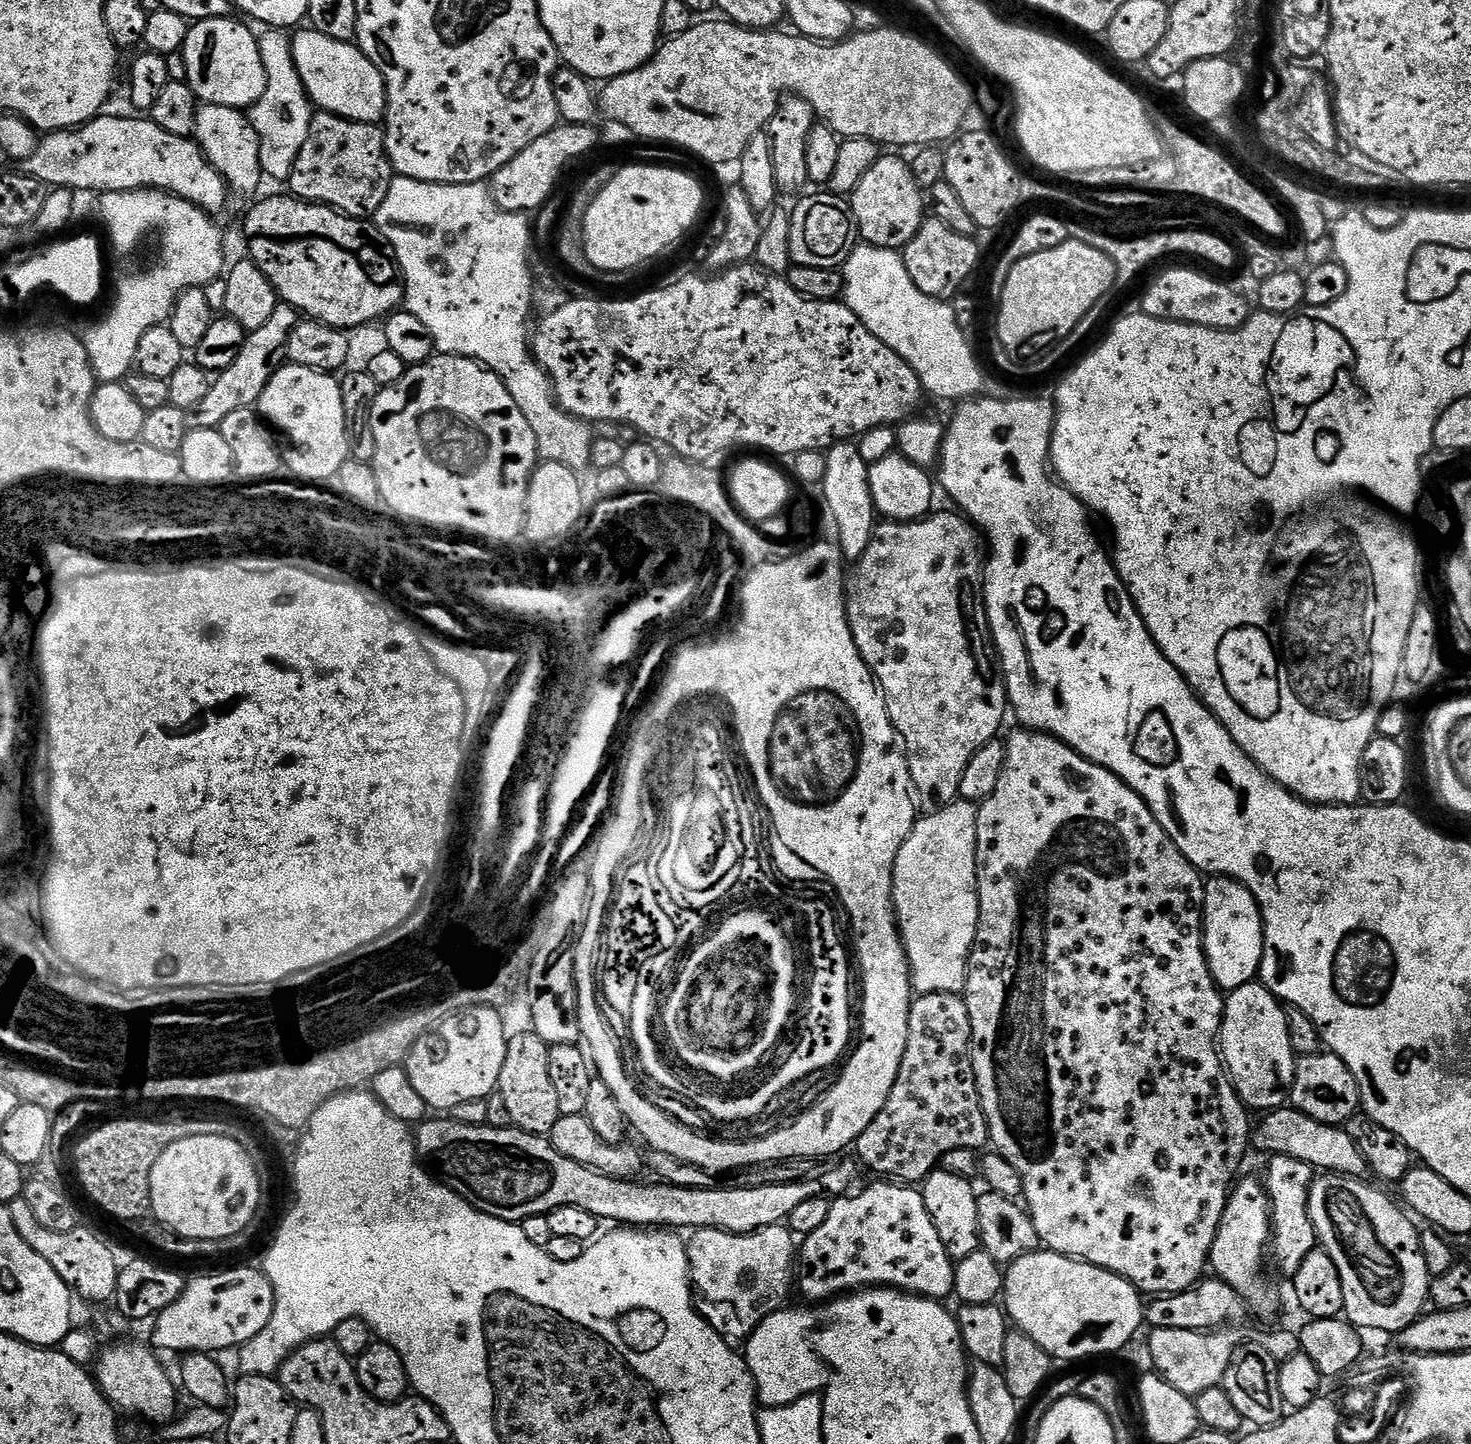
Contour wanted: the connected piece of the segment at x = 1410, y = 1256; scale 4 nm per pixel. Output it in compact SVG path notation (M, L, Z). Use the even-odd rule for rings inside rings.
M1317 1175L1312 1181L1308 1203L1310 1222L1316 1231L1319 1247L1328 1252L1330 1258L1334 1258L1334 1266L1338 1266L1344 1295L1343 1315L1348 1323L1361 1330L1377 1328L1380 1332L1398 1334L1419 1320L1428 1304L1430 1277L1426 1270L1426 1258L1422 1258L1420 1232L1412 1225L1413 1217L1386 1193L1364 1183L1368 1182L1355 1176Z

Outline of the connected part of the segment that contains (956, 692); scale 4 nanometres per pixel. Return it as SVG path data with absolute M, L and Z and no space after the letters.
M938 512L923 520L877 523L866 554L851 565L846 580L852 637L884 695L908 758L915 799L924 810L944 808L959 797L962 770L982 746L1001 735L1004 715L1010 712L1008 688L988 630L988 611L984 609L981 537L963 515Z

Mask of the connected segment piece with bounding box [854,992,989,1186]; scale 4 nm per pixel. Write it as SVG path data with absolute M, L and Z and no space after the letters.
M954 992L917 995L908 1015L906 1054L902 1054L902 1066L890 1090L890 1098L886 1098L886 1106L882 1106L878 1118L862 1130L855 1142L854 1152L860 1155L859 1163L877 1172L880 1175L877 1177L916 1186L927 1180L951 1148L980 1150L983 1144L988 1143L988 1123L972 1065L972 1027L968 1003L963 995Z

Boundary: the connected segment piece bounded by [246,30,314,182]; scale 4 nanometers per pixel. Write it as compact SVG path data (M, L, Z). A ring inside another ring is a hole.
M268 30L265 36L259 37L260 53L262 54L262 66L266 66L268 85L266 94L257 104L247 109L246 115L252 121L254 130L260 136L260 171L265 177L272 180L287 182L292 177L294 162L298 158L298 150L306 146L306 138L310 134L310 122L314 115L314 105L308 99L308 92L304 89L302 78L298 74L298 66L294 66L294 54L292 53L292 41L289 33L284 30Z

